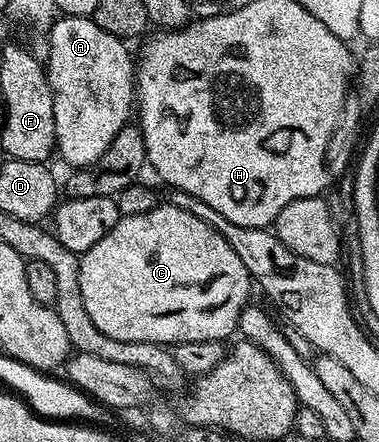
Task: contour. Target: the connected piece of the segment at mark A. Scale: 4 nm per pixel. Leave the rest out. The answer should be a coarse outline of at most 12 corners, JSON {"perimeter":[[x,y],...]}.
{"perimeter":[[92,17],[49,30],[56,155],[103,158],[135,112],[130,45]]}

